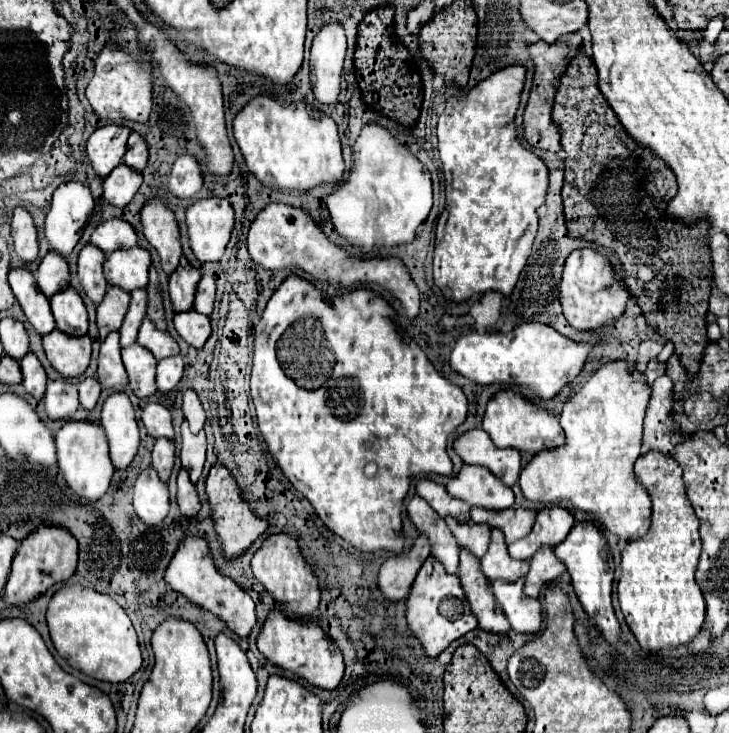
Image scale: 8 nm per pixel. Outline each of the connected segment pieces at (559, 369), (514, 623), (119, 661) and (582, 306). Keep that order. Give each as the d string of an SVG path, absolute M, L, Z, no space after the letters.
M523 323L511 333L467 333L463 335L455 349L451 351L449 365L455 373L463 375L469 381L491 385L517 385L531 389L539 399L553 399L567 383L571 383L585 359L593 343L575 343L567 337L561 337L555 329L541 323Z
M523 579L513 581L513 583L495 581L491 589L513 631L517 633L537 633L539 631L541 605L537 599L523 595Z
M73 585L59 589L47 609L47 625L57 653L81 673L99 681L123 683L131 679L143 663L137 633L127 613L107 595L95 589Z
M579 249L573 251L571 257L567 257L559 291L563 315L569 321L569 325L579 331L597 331L599 327L617 321L623 315L629 299L625 283L615 279L615 273L607 257L603 257L595 249Z

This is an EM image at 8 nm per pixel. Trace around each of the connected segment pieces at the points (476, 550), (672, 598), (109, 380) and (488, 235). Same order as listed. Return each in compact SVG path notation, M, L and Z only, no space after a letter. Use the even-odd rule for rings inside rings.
M447 517L447 527L451 529L453 537L459 541L459 547L473 553L477 559L481 559L489 547L489 535L491 529L487 525L475 525L475 523L457 523L453 517Z
M649 451L635 461L635 475L651 497L653 517L647 535L627 543L623 551L617 595L625 621L641 649L661 651L687 645L703 627L705 599L695 581L701 551L699 519L685 497L681 467L671 457Z
M113 331L101 343L99 353L99 371L97 379L101 387L113 387L117 391L127 387L127 373L121 363L121 347L119 347L119 333Z
M509 65L481 81L463 99L449 99L445 113L437 121L439 157L443 165L453 165L453 189L447 209L437 221L433 281L441 289L443 297L455 303L465 303L473 295L483 295L487 291L511 295L531 253L537 233L537 209L545 201L549 179L545 163L517 141L513 119L519 107L523 83L525 69L521 65Z

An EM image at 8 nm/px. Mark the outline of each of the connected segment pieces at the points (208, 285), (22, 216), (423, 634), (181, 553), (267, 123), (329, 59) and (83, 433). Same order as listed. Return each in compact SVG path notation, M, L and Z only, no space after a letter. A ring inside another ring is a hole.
M203 275L197 285L193 309L203 315L209 315L213 311L213 301L215 301L215 279L209 275Z
M17 207L13 213L11 237L13 237L13 249L23 263L31 263L37 259L37 251L39 251L37 231L31 215L23 207Z
M427 557L427 561L421 565L415 581L413 581L413 587L411 587L411 593L407 597L407 625L411 629L411 633L421 641L423 645L423 651L429 655L429 657L437 657L443 649L449 647L449 643L453 643L455 639L463 637L465 633L469 633L471 629L477 627L477 619L471 615L467 603L465 603L465 595L463 595L463 589L459 585L459 577L457 575L449 575L445 573L443 565L435 559L435 557ZM443 599L451 599L451 613L449 617L441 615L441 603ZM461 603L461 611L457 609L457 605Z
M187 537L181 545L179 551L175 553L175 557L171 559L171 565L167 567L165 573L165 581L171 585L173 591L181 593L185 599L189 599L193 605L217 615L219 619L223 619L227 623L227 627L237 633L239 637L249 637L251 629L257 623L257 615L255 615L255 603L253 599L229 577L223 577L215 565L213 559L209 555L207 549L207 541L197 539L197 537Z
M267 97L253 99L235 117L233 135L249 171L269 189L307 193L325 183L339 183L343 177L341 141L335 121L305 103L281 105L281 101Z
M333 23L325 25L313 39L311 47L311 87L321 105L335 105L341 93L343 57L345 57L343 27Z
M67 421L55 435L55 443L57 443L59 471L63 473L63 479L67 481L69 489L87 501L99 501L107 493L115 471L109 459L103 427L87 421Z

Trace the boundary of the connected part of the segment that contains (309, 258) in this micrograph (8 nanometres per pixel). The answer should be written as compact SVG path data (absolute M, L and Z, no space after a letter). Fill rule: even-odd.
M269 203L251 223L249 235L247 235L247 247L251 259L271 271L279 269L299 269L307 273L315 285L379 285L387 289L395 299L401 301L401 307L405 311L405 317L411 321L419 313L419 289L411 281L405 265L397 257L387 259L359 259L349 255L345 249L333 245L325 233L313 223L313 219L291 205L283 203Z

